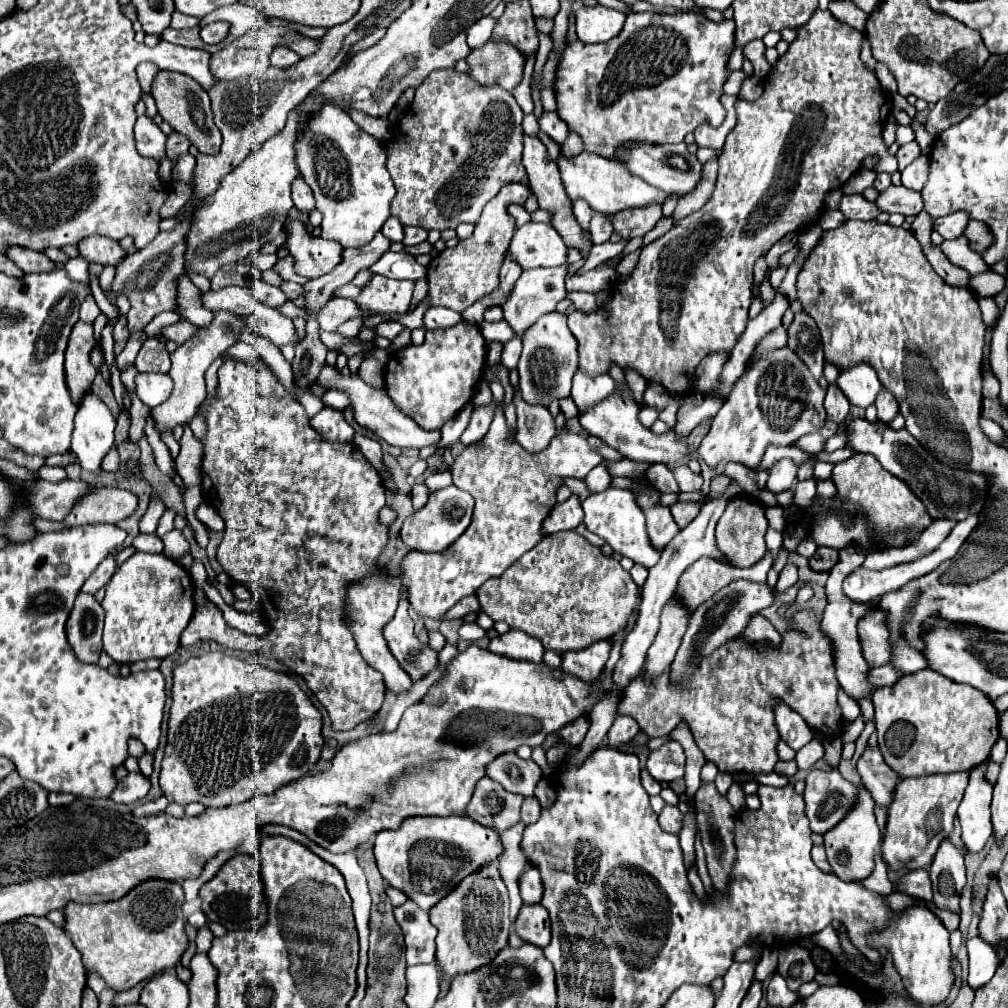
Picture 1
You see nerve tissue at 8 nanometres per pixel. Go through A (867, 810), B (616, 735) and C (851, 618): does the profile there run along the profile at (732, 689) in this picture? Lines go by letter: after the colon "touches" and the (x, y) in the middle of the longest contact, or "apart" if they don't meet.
A: apart
B: touches (631, 717)
C: touches (835, 651)

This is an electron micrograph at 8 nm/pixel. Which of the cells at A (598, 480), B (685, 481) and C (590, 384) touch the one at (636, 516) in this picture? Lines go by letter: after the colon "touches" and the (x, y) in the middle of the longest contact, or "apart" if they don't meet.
A: touches (601, 491)
B: apart
C: apart

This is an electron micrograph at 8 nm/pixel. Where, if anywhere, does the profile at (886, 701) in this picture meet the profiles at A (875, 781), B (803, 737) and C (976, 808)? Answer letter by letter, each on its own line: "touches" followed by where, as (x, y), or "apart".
A: touches (886, 763)
B: apart
C: touches (979, 765)

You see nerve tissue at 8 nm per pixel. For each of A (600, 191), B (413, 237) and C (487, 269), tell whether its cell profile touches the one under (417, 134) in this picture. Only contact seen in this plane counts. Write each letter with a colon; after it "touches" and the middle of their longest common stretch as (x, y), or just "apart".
A: apart
B: touches (418, 226)
C: touches (496, 195)

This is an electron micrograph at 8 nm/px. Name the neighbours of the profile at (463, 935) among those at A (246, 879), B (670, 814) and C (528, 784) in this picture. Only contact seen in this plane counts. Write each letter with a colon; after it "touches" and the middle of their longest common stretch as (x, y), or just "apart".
A: apart
B: apart
C: apart

